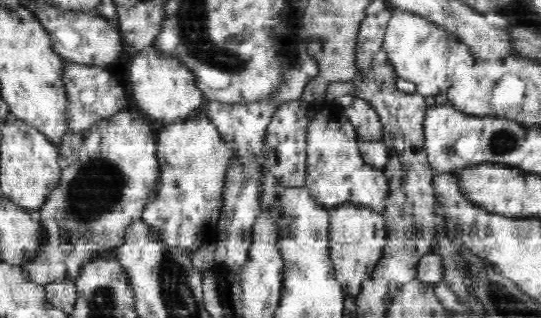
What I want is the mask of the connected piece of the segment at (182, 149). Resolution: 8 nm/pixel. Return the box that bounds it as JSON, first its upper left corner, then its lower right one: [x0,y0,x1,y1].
[141,110,239,254]

